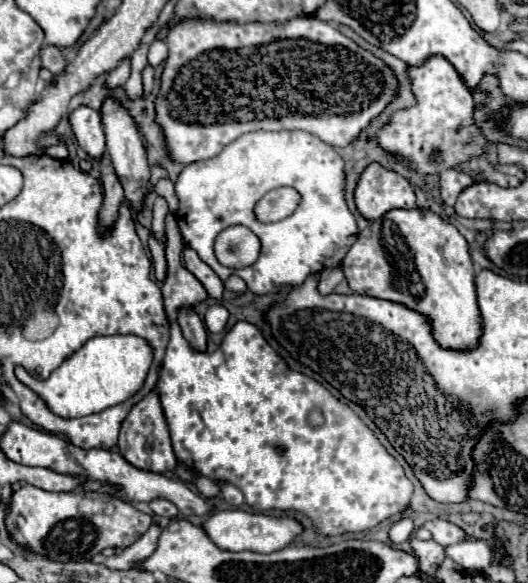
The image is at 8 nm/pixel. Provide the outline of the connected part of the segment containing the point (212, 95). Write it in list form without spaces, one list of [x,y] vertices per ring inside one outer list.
[[[312,16],[244,26],[200,18],[182,20],[170,30],[166,44],[170,58],[166,58],[154,104],[168,156],[178,164],[214,158],[224,146],[254,130],[304,130],[326,144],[344,148],[384,112],[398,92],[398,78],[388,64],[346,38],[338,28]]]

